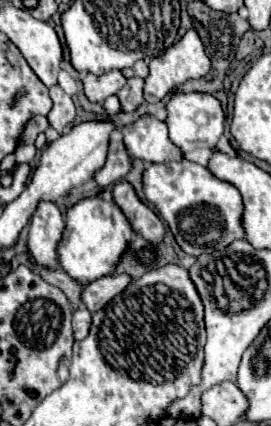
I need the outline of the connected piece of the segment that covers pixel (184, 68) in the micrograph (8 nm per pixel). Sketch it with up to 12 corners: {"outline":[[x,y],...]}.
{"outline":[[194,30],[150,60],[144,100],[210,72]]}

